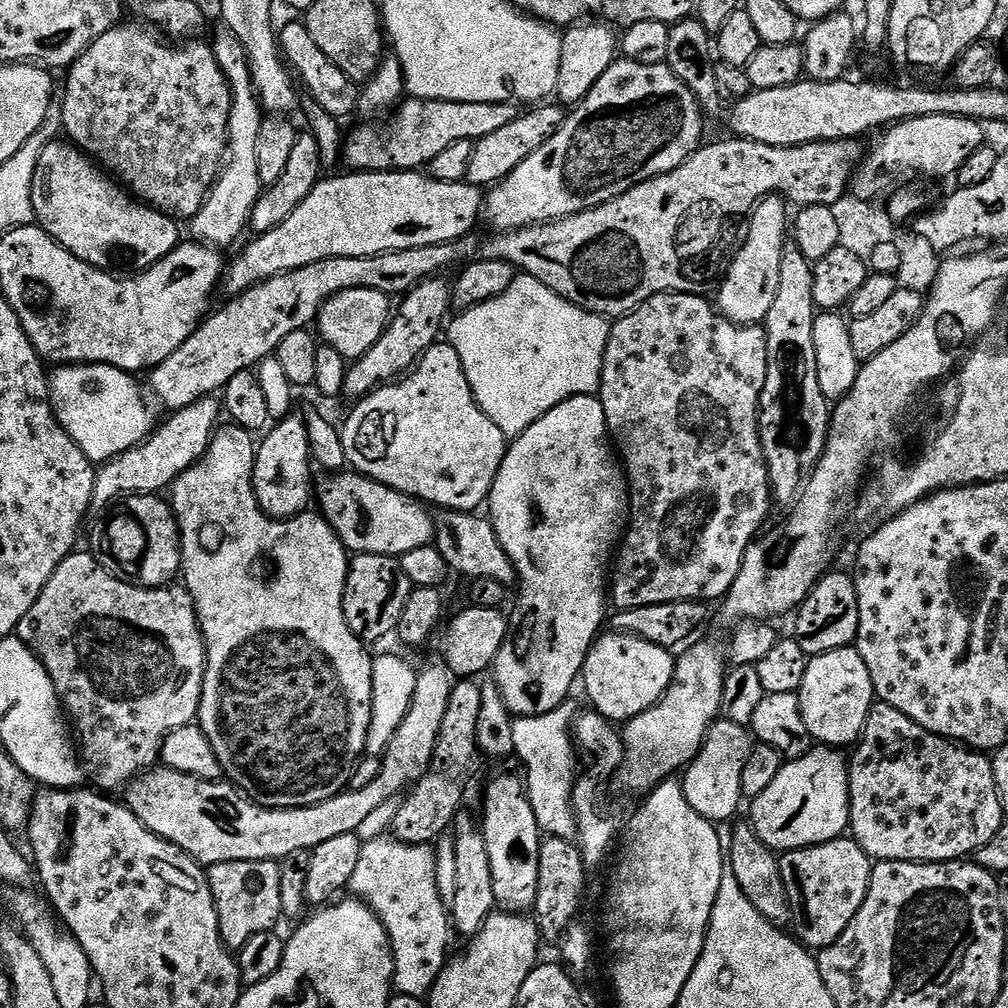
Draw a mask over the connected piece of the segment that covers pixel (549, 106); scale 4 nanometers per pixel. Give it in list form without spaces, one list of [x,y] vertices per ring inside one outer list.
[[[548,102],[525,112],[528,112],[525,116],[524,113],[517,115],[516,120],[510,122],[510,126],[502,126],[502,130],[494,130],[494,134],[486,134],[486,138],[475,141],[466,177],[467,183],[495,186],[505,180],[527,156],[534,154],[534,150],[538,150],[563,126],[566,115],[565,109],[556,102]]]

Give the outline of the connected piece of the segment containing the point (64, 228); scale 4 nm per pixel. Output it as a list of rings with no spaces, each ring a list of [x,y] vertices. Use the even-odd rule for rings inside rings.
[[[60,138],[46,145],[38,158],[32,201],[35,223],[70,254],[95,268],[129,264],[132,270],[143,270],[166,258],[182,240],[173,217],[133,198],[75,144]]]

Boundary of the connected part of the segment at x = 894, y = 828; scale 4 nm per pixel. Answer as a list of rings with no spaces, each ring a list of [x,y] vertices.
[[[883,702],[873,703],[872,715],[868,717],[864,735],[860,737],[854,751],[856,753],[848,760],[850,836],[873,862],[889,860],[890,862],[910,862],[911,864],[945,864],[947,860],[962,860],[971,857],[982,846],[986,846],[990,842],[990,838],[994,838],[994,834],[998,834],[1000,827],[1006,823],[1006,816],[1004,816],[1006,806],[1000,801],[1000,791],[994,778],[992,760],[979,750],[973,750],[951,740],[945,740],[942,736],[936,736],[930,730],[918,726],[918,722],[906,718],[906,714],[902,714],[902,710],[894,710],[894,706]]]

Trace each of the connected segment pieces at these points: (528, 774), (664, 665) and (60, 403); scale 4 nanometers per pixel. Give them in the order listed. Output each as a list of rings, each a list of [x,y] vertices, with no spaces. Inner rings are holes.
[[[572,702],[559,704],[541,716],[522,716],[512,721],[514,734],[514,756],[520,759],[524,767],[522,779],[528,791],[530,806],[534,808],[534,818],[538,818],[538,826],[544,836],[557,836],[572,840],[577,835],[576,818],[572,810],[572,790],[576,787],[578,771],[576,772],[576,756],[578,749],[574,743],[574,721],[578,715],[578,708]]]
[[[608,630],[597,636],[596,643],[588,652],[582,673],[582,684],[584,680],[584,692],[592,703],[589,705],[595,711],[607,720],[627,722],[633,720],[638,714],[650,710],[664,697],[664,691],[670,686],[675,669],[676,662],[669,649],[658,646],[654,642],[646,642],[641,636],[630,636],[627,632]]]
[[[69,364],[57,367],[51,373],[48,381],[48,399],[52,402],[52,413],[93,465],[99,466],[105,460],[112,460],[118,454],[136,447],[148,439],[153,431],[152,412],[144,401],[145,389],[142,384],[140,389],[136,380],[139,379],[133,373],[123,372],[109,364]]]

